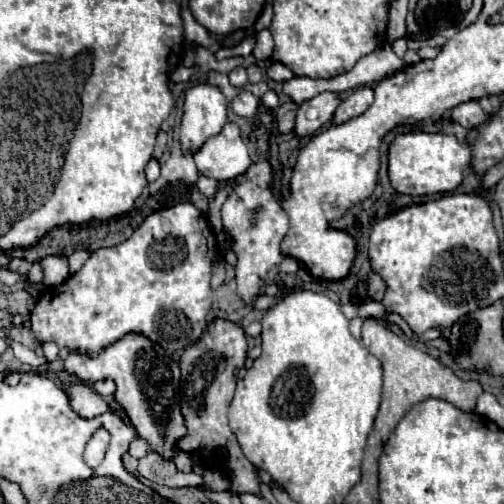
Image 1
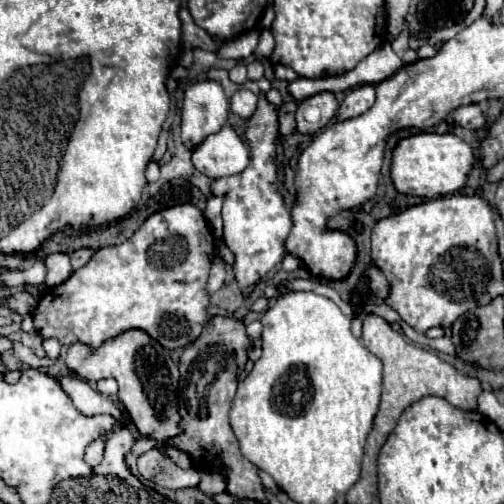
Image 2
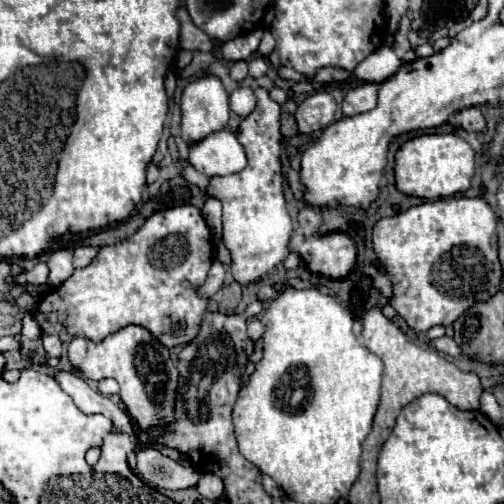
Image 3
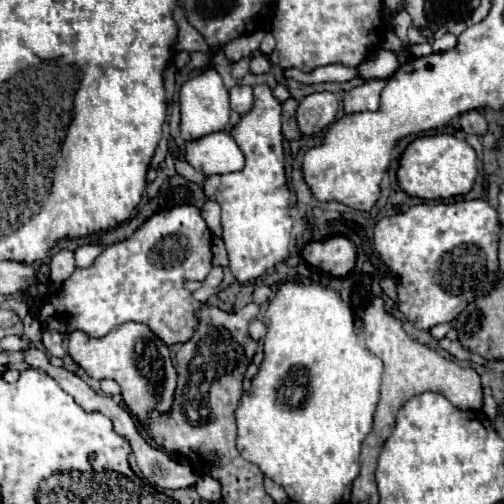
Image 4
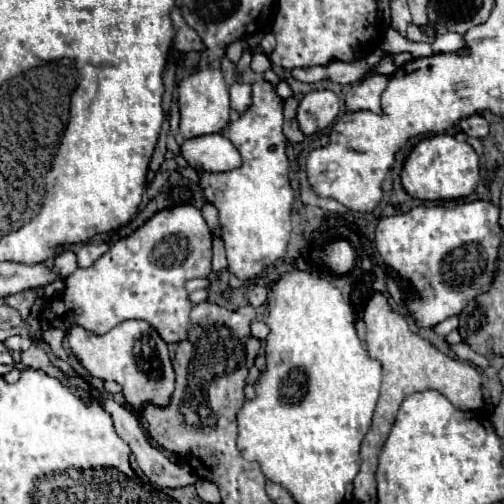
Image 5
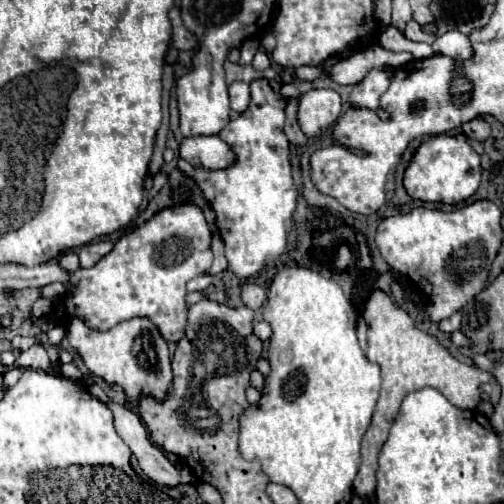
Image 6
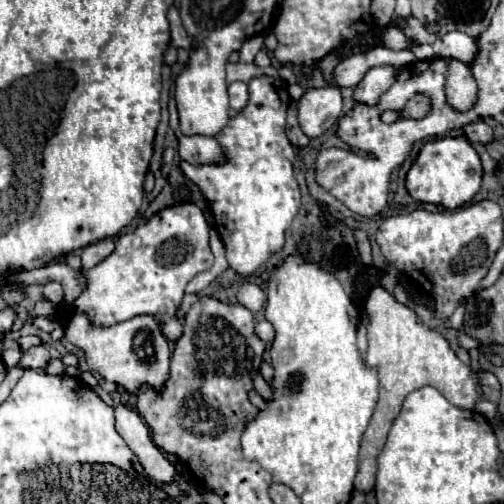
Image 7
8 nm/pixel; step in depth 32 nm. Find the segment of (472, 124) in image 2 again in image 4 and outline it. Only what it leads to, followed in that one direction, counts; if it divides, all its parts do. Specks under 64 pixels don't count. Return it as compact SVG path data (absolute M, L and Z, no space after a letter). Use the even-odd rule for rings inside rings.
M468 112L468 114L462 114L458 118L458 126L466 132L466 134L476 134L476 136L484 136L488 132L488 124L484 120L484 116L480 112Z

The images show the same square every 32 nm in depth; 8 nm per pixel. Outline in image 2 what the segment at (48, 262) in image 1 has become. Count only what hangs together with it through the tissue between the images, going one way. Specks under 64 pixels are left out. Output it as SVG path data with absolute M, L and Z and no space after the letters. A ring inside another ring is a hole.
M50 254L44 260L48 274L46 274L45 284L49 287L55 287L66 281L73 273L70 266L70 254Z

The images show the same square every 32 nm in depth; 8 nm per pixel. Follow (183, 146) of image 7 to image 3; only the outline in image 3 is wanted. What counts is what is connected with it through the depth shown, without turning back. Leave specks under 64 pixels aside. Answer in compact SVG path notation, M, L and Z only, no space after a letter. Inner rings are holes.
M220 130L200 140L200 144L190 144L188 162L208 178L226 176L244 170L246 154L238 144L234 132Z

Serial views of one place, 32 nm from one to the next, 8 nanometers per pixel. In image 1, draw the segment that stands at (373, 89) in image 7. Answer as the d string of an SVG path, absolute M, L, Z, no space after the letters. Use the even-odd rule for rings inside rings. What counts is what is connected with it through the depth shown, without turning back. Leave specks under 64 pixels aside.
M360 86L360 88L352 90L348 94L348 98L344 98L340 102L340 106L336 108L334 118L332 118L332 124L342 124L342 122L346 122L350 118L356 118L356 116L364 114L370 108L372 100L374 100L374 90L372 88Z

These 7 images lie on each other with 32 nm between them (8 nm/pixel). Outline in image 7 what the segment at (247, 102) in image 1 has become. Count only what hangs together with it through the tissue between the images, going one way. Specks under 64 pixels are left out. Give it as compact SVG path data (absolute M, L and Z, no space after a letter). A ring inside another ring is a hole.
M232 82L228 86L228 96L230 96L230 108L242 110L244 104L248 102L248 88L244 82Z

